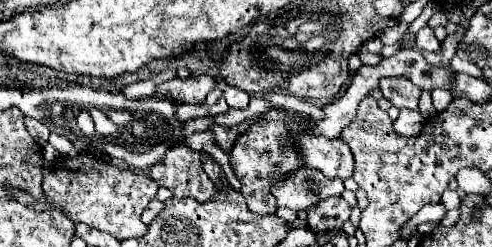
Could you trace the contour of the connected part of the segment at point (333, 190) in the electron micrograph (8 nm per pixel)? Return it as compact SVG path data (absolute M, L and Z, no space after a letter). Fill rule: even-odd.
M301 168L285 182L275 182L271 188L273 196L277 198L277 206L287 206L291 210L307 210L325 198L341 196L343 190L341 178L329 180L313 168Z

